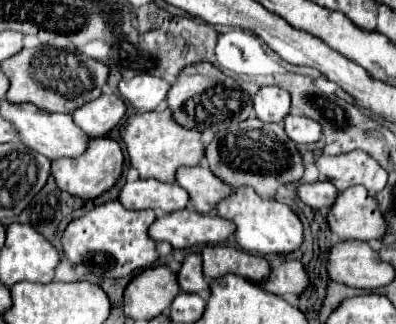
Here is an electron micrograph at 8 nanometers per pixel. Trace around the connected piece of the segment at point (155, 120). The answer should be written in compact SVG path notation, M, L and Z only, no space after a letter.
M171 110L133 114L121 128L123 142L131 158L131 166L141 174L141 178L157 178L161 182L175 182L175 172L181 166L197 166L205 156L205 142L195 130L187 130L175 124Z

